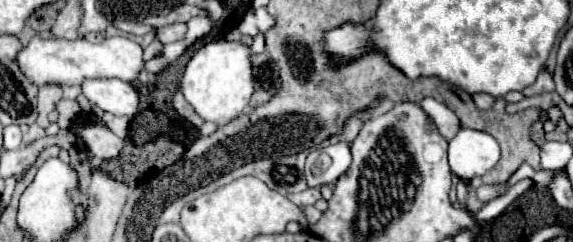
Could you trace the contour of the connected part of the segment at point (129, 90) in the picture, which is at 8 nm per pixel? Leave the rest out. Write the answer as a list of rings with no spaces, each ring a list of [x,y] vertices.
[[[89,79],[83,83],[83,95],[89,103],[113,115],[135,117],[139,113],[139,93],[121,79]]]

